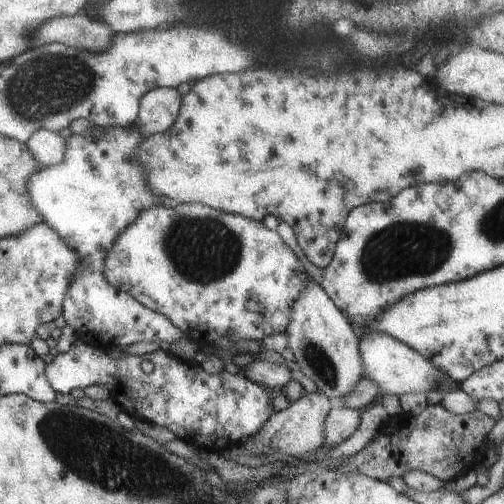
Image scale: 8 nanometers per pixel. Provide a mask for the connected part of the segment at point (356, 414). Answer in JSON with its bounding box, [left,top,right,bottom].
[323,405,362,446]

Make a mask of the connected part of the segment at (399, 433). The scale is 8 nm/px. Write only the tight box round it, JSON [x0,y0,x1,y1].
[329,403,497,483]

